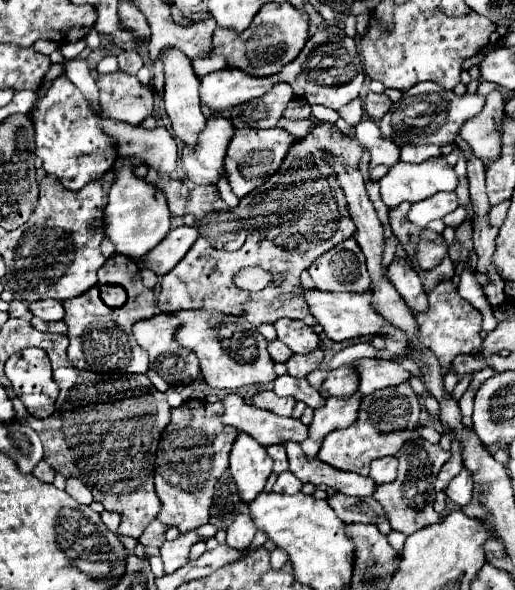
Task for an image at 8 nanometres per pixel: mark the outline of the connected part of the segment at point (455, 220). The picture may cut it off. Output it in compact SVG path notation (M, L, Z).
M463 206L455 208L453 212L449 212L449 214L443 218L443 222L445 222L447 226L451 226L451 228L459 228L463 220L465 220L465 208L463 208Z

